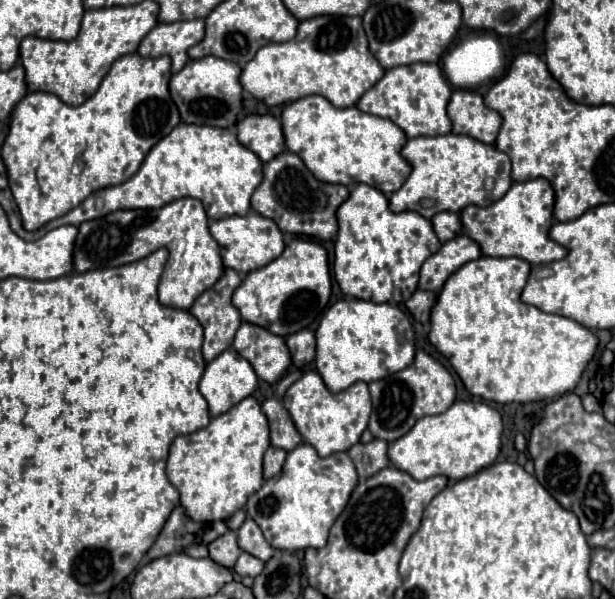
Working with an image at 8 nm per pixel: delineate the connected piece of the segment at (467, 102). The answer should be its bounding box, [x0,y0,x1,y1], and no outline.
[448,90,500,144]

